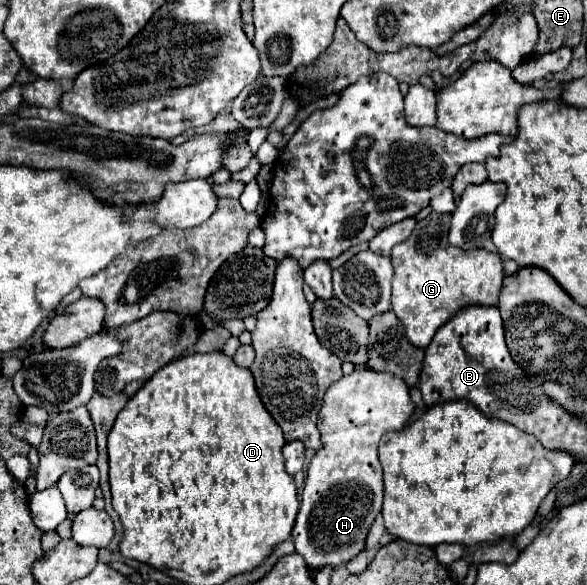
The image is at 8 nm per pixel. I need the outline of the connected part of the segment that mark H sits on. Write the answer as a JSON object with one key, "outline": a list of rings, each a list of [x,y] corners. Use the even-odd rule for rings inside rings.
{"outline":[[[355,368],[349,376],[343,376],[329,386],[323,398],[323,408],[319,412],[319,432],[321,432],[321,450],[313,456],[305,488],[301,492],[301,508],[293,528],[295,552],[299,552],[309,568],[317,566],[339,566],[349,562],[355,554],[365,548],[365,536],[375,516],[381,512],[383,502],[383,472],[377,456],[377,444],[385,432],[401,430],[413,414],[413,400],[405,382],[399,382],[393,374],[375,372],[369,368]]]}

